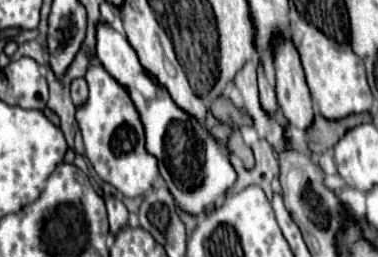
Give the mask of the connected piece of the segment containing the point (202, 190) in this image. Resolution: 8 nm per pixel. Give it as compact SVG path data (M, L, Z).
M98 23L96 27L96 55L104 69L116 81L120 81L128 89L128 93L132 93L132 101L136 101L136 109L140 109L140 117L144 117L146 149L160 159L162 175L168 183L172 183L170 191L176 197L178 207L192 215L204 213L206 207L210 207L218 197L224 195L224 181L226 189L236 181L236 171L232 169L228 155L222 155L218 151L218 143L206 133L200 123L196 123L188 113L180 111L174 105L168 91L160 89L160 85L140 65L136 51L130 47L128 39L106 23Z

